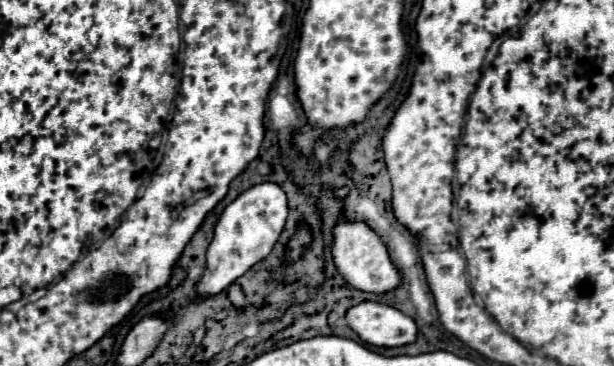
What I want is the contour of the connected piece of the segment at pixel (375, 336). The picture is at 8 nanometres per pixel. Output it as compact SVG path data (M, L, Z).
M360 302L346 312L348 326L372 346L404 346L416 342L416 322L400 310L380 302Z

